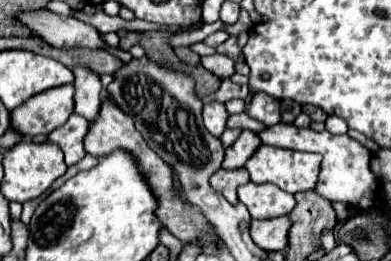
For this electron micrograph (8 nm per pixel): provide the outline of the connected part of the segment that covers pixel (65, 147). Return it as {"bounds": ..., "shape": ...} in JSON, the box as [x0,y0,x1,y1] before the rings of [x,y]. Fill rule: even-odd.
{"bounds":[49,113,89,165],"shape":[[[73,113],[65,125],[61,125],[59,129],[49,133],[49,141],[59,145],[61,151],[65,153],[67,165],[75,165],[77,161],[81,161],[85,157],[83,137],[87,135],[87,131],[89,131],[89,121],[77,113]]]}

